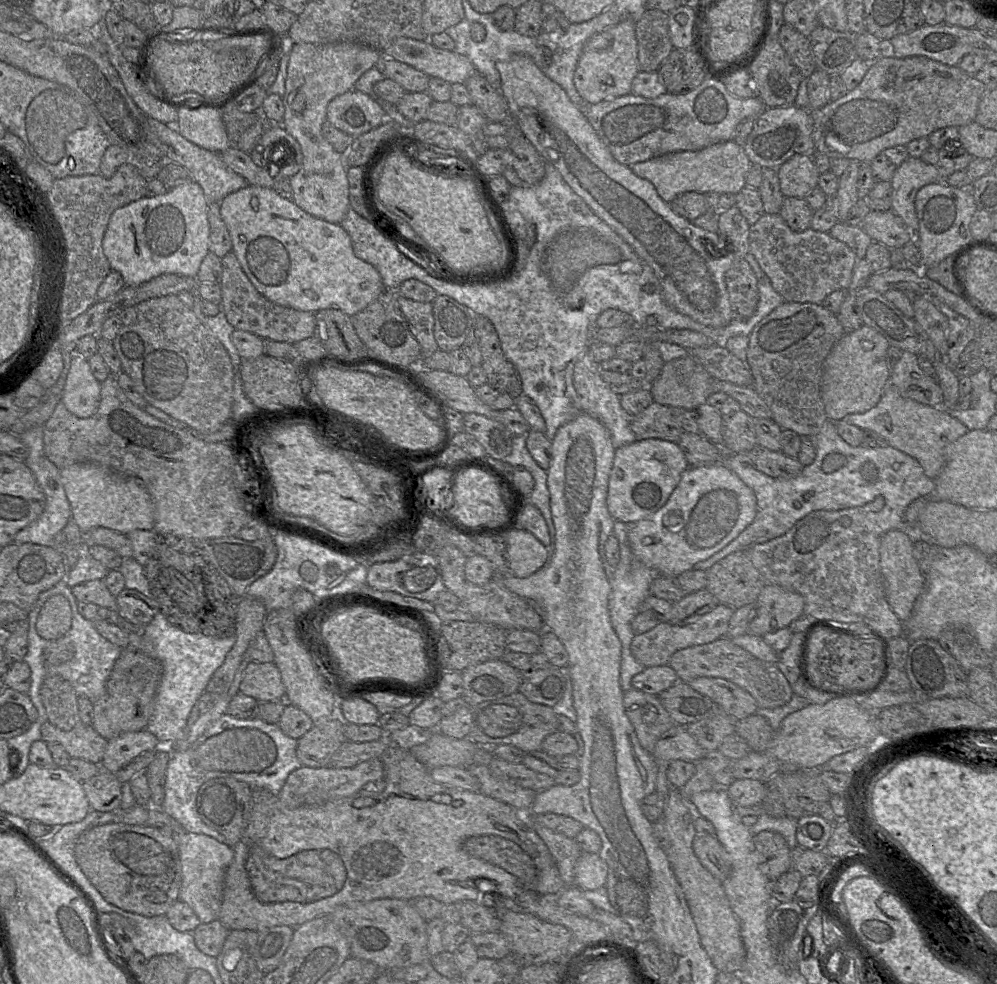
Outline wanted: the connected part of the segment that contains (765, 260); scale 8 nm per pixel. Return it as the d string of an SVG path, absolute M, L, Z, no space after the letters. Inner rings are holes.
M764 213L749 229L749 253L757 260L767 275L773 288L782 296L784 302L820 302L835 290L848 291L853 268L857 257L843 242L832 238L829 233L818 232L808 228L802 232L790 229L785 220L778 214Z

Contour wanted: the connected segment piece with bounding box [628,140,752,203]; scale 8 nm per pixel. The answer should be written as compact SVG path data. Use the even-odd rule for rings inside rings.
M729 140L701 150L680 151L638 162L628 167L640 178L650 181L667 203L685 192L715 192L737 194L746 186L745 178L751 162L743 147Z

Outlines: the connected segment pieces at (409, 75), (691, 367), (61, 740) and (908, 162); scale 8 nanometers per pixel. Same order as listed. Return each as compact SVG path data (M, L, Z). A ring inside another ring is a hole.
M383 56L375 64L375 68L382 73L385 78L391 79L402 86L406 92L426 92L430 77L415 68Z
M689 354L665 362L649 388L654 402L694 411L712 393L712 377Z
M47 721L41 726L41 740L60 744L71 758L99 765L108 744L108 740L100 736L91 725L83 723L70 731L63 731Z
M909 156L896 167L890 181L892 187L891 211L894 212L914 236L918 231L915 196L927 184L943 181L937 165Z

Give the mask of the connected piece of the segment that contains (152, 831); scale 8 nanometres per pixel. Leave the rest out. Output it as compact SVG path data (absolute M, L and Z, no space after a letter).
M112 822L92 827L83 832L75 843L76 861L102 897L110 904L127 912L145 917L165 915L178 899L181 866L176 837L157 827Z

